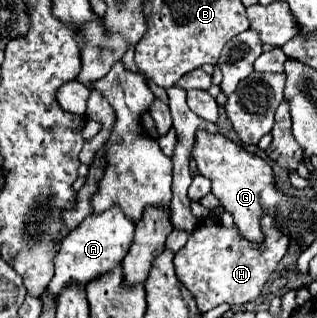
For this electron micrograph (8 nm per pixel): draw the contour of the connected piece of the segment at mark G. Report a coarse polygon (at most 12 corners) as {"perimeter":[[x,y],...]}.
{"perimeter":[[199,129],[191,157],[241,235],[263,241],[261,213],[297,199],[261,157]]}

